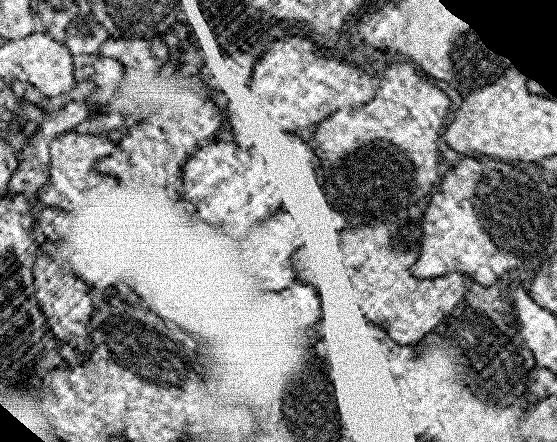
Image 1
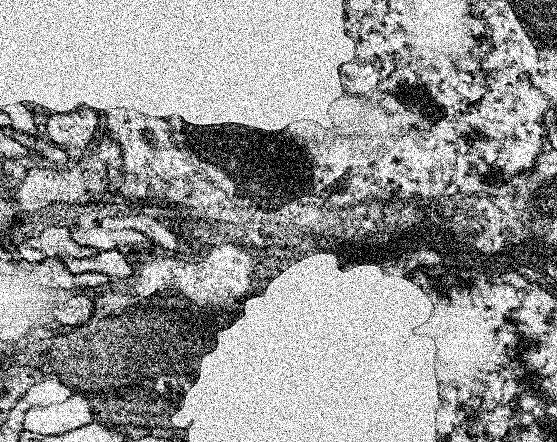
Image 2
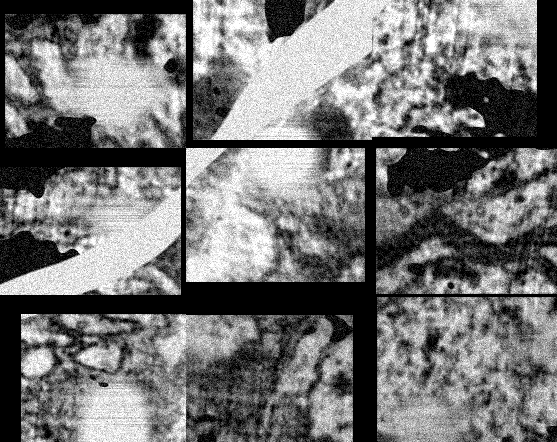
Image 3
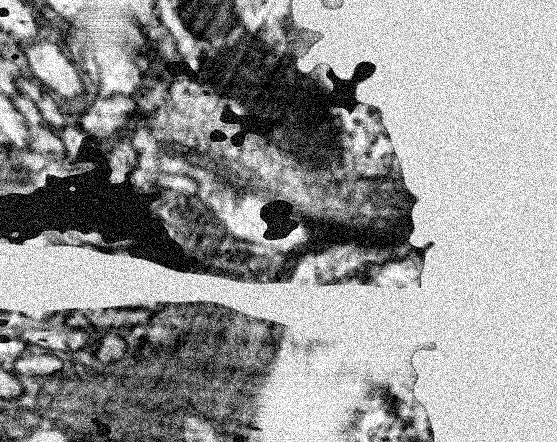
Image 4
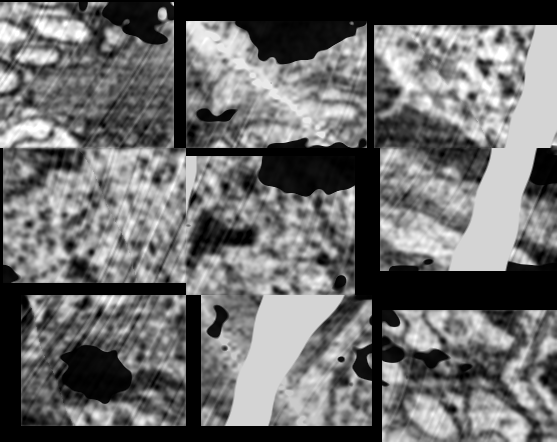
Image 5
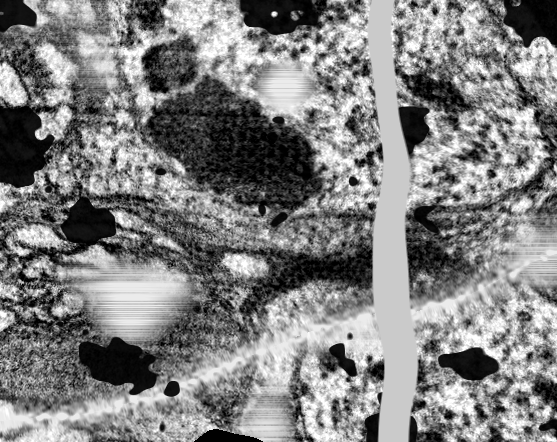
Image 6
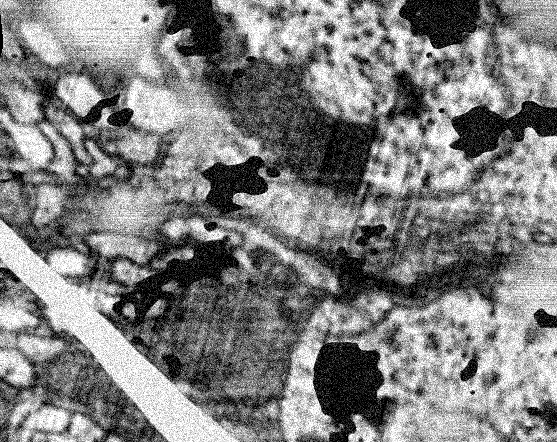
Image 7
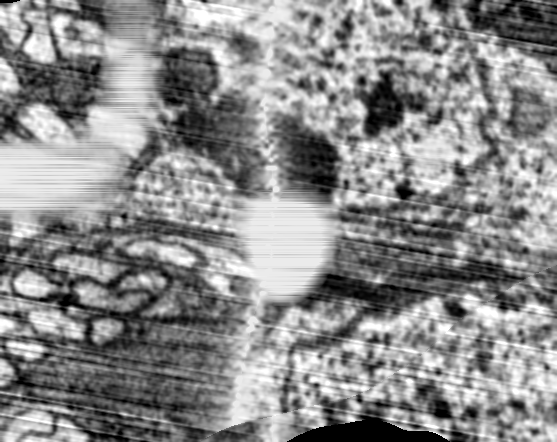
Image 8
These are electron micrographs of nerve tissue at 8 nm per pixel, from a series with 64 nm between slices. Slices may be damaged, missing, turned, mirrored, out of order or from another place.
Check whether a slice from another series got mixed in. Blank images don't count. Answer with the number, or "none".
1

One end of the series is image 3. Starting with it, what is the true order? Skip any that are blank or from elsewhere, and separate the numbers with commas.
3, 2, 6, 4, 5, 8, 7

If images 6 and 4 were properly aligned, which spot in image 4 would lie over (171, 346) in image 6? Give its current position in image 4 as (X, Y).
(202, 345)

